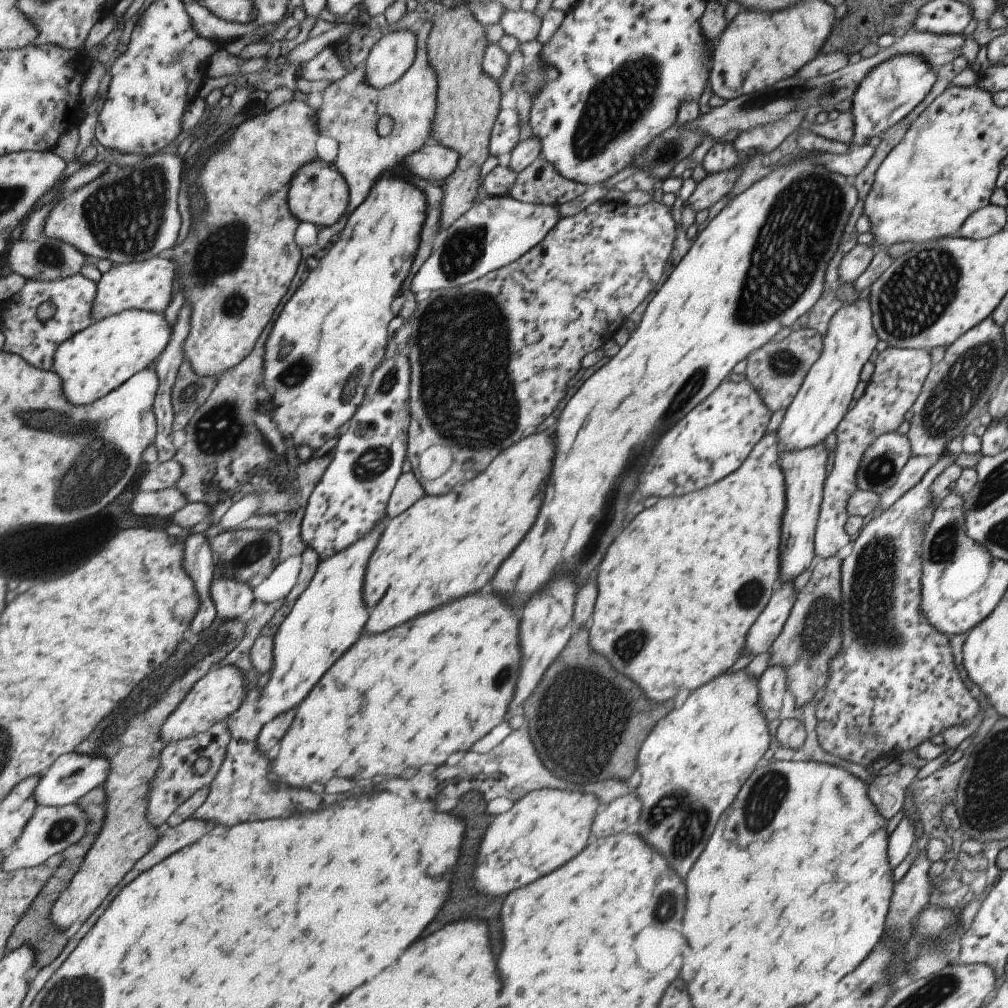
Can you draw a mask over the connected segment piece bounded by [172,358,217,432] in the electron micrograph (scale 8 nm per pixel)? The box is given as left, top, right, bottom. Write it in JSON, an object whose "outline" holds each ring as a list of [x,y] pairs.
{"outline":[[[185,358],[180,364],[178,378],[172,386],[172,408],[174,408],[174,430],[188,426],[192,414],[210,398],[216,388],[217,377],[198,376]]]}

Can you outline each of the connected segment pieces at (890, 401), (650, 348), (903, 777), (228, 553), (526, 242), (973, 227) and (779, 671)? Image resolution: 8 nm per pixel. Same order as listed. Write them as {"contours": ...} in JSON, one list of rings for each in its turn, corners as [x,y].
{"contours":[[[[887,347],[879,352],[875,360],[874,373],[862,397],[857,400],[852,410],[846,412],[846,416],[842,418],[836,429],[837,445],[834,465],[823,484],[823,498],[815,528],[815,554],[819,558],[836,556],[852,539],[844,530],[849,517],[846,504],[850,496],[858,490],[856,472],[858,472],[862,454],[877,436],[896,432],[906,420],[904,416],[918,400],[932,365],[931,353],[922,349]]],[[[802,160],[792,162],[788,166],[776,167],[763,179],[755,182],[738,196],[734,196],[721,212],[710,221],[706,228],[695,238],[686,256],[680,260],[679,266],[674,268],[667,281],[660,286],[660,290],[656,290],[653,298],[648,300],[650,302],[648,308],[646,306],[643,307],[646,312],[642,316],[640,326],[632,332],[630,340],[620,348],[620,352],[614,356],[614,360],[610,360],[608,364],[598,368],[586,380],[586,384],[582,384],[582,388],[578,388],[578,392],[568,400],[568,404],[564,406],[562,414],[558,416],[556,430],[554,430],[556,454],[554,454],[552,472],[550,472],[550,480],[548,480],[548,486],[546,486],[542,508],[540,508],[538,518],[536,518],[534,526],[530,528],[530,532],[514,548],[514,552],[502,562],[500,570],[492,578],[490,584],[494,588],[494,594],[502,596],[508,606],[520,608],[524,602],[528,602],[528,598],[532,598],[536,592],[540,592],[556,576],[568,574],[568,576],[574,578],[574,582],[580,587],[582,584],[586,584],[590,578],[594,578],[597,575],[598,566],[600,566],[610,542],[616,538],[616,532],[618,532],[618,528],[624,522],[624,512],[628,508],[628,500],[634,494],[636,484],[638,484],[636,480],[638,480],[640,472],[644,470],[644,466],[646,466],[646,462],[650,458],[650,444],[654,448],[658,444],[658,440],[676,422],[680,422],[706,396],[710,396],[740,360],[744,360],[751,352],[762,348],[764,344],[773,340],[774,335],[781,328],[796,327],[798,318],[802,318],[822,298],[826,269],[828,264],[830,264],[830,260],[836,256],[836,250],[838,250],[840,240],[842,240],[842,234],[844,234],[844,230],[846,230],[846,226],[850,222],[850,216],[852,216],[852,210],[854,210],[856,204],[858,204],[858,190],[854,188],[854,184],[852,186],[846,184],[844,176],[840,176],[840,173],[829,171],[823,165],[816,165],[809,160]]],[[[902,765],[894,774],[872,774],[868,798],[876,806],[878,814],[884,820],[890,820],[904,805],[906,790],[914,782],[919,769],[909,765]]],[[[228,529],[213,537],[209,545],[212,549],[215,570],[222,570],[226,578],[250,584],[250,588],[264,582],[279,565],[276,560],[280,554],[280,534],[276,529]]],[[[492,196],[474,203],[446,230],[446,240],[412,280],[412,292],[436,292],[460,287],[518,260],[540,244],[561,219],[560,208],[548,204],[528,204],[512,196]]],[[[989,203],[970,214],[957,235],[969,239],[985,239],[1004,229],[1006,222],[1006,207]]],[[[768,666],[766,670],[759,676],[758,682],[758,706],[766,718],[766,722],[774,722],[776,718],[780,718],[780,708],[782,708],[782,700],[788,686],[788,678],[786,678],[786,668],[782,666]]]]}

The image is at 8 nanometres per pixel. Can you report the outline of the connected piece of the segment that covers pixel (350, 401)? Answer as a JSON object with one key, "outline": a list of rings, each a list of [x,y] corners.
{"outline":[[[388,172],[372,184],[366,200],[350,214],[340,240],[320,259],[310,276],[292,294],[266,340],[263,386],[267,388],[268,403],[284,440],[292,440],[294,448],[308,446],[318,452],[328,440],[339,436],[342,424],[350,420],[364,400],[372,373],[384,360],[388,346],[388,322],[392,320],[390,304],[396,298],[402,282],[418,250],[418,234],[426,220],[426,194],[406,176]]]}

